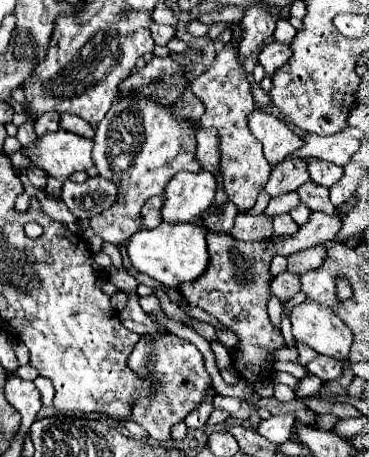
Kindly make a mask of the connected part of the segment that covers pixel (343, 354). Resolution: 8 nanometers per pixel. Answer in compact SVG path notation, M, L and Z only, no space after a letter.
M305 301L291 311L293 337L321 355L337 357L339 361L349 359L353 333L351 329L327 307Z

